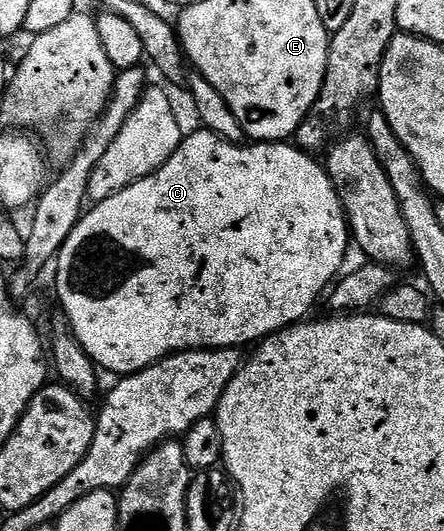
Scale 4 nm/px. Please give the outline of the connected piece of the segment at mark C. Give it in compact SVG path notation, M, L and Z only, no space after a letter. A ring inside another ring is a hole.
M206 130L198 131L192 136L191 133L184 135L175 153L156 172L98 201L92 212L91 209L84 211L77 226L64 242L63 249L57 253L59 269L55 272L55 292L59 295L58 307L69 318L75 341L104 373L119 372L120 377L125 377L132 372L140 372L142 368L151 367L173 352L189 352L193 348L242 349L243 344L262 342L274 332L280 332L282 328L289 328L310 317L311 307L318 302L319 295L323 291L324 295L344 271L347 243L350 245L353 237L335 184L329 178L326 167L320 161L318 164L312 153L303 151L291 142L251 142L244 146L230 144Z

